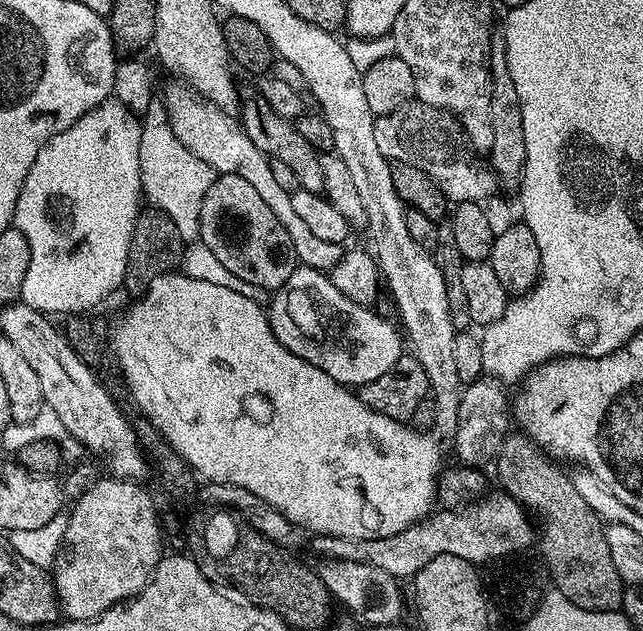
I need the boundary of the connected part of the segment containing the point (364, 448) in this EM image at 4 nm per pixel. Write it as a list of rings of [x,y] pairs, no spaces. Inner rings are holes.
[[[173,270],[154,278],[154,282],[150,282],[144,295],[135,303],[112,332],[112,356],[124,375],[124,384],[133,402],[140,407],[139,415],[155,426],[162,439],[179,454],[193,473],[205,476],[205,481],[213,484],[233,484],[242,486],[242,490],[250,490],[250,494],[258,494],[262,502],[270,502],[270,506],[274,506],[274,510],[283,514],[297,529],[305,528],[316,536],[337,536],[351,540],[386,538],[406,530],[411,524],[417,524],[433,511],[437,503],[437,480],[442,471],[439,442],[428,436],[432,434],[427,431],[417,430],[404,422],[368,424],[370,413],[359,395],[351,387],[330,378],[330,374],[318,370],[318,366],[286,350],[286,346],[282,346],[282,342],[278,342],[272,333],[267,311],[258,302],[226,286],[214,286],[213,283],[190,278],[180,270]]]

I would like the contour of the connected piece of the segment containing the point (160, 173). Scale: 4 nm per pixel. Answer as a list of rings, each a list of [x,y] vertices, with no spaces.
[[[153,102],[144,113],[140,125],[140,190],[157,212],[164,212],[174,222],[185,242],[196,242],[200,238],[200,215],[206,190],[216,181],[217,173],[186,148],[174,134],[168,109],[163,103]]]

